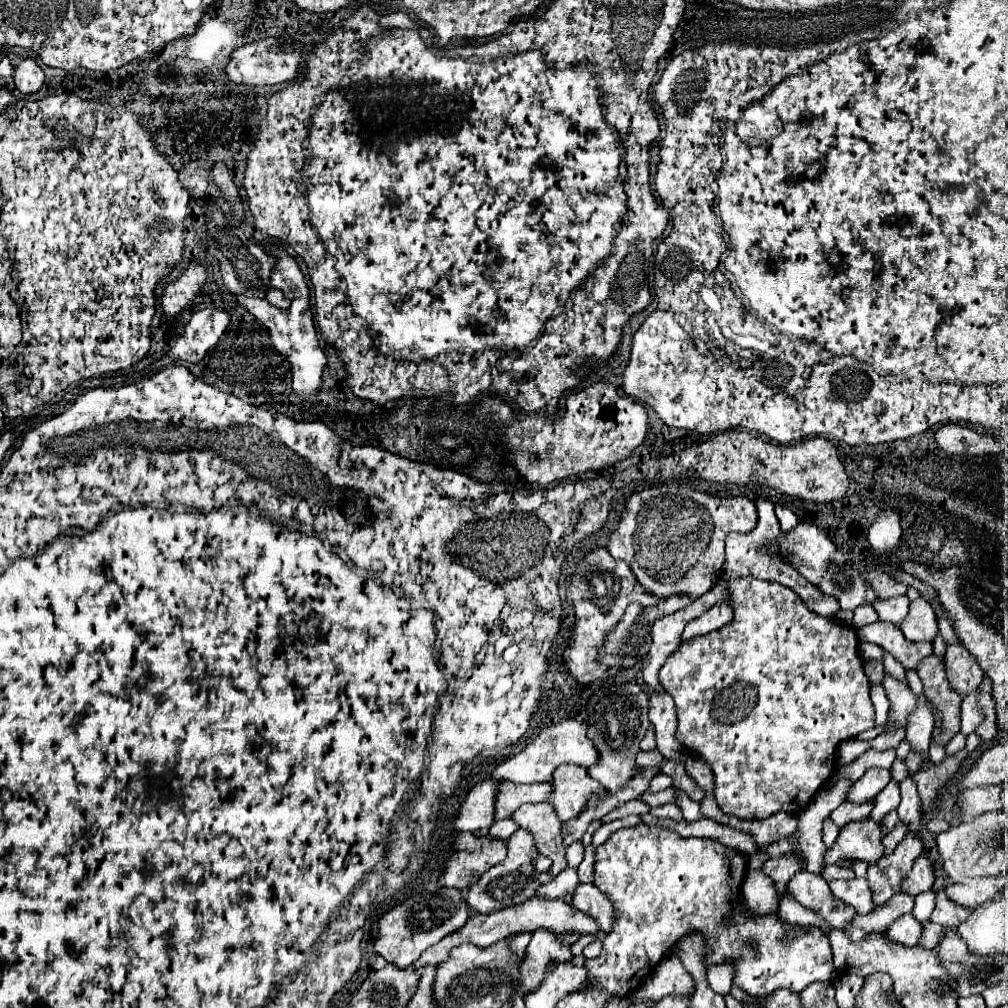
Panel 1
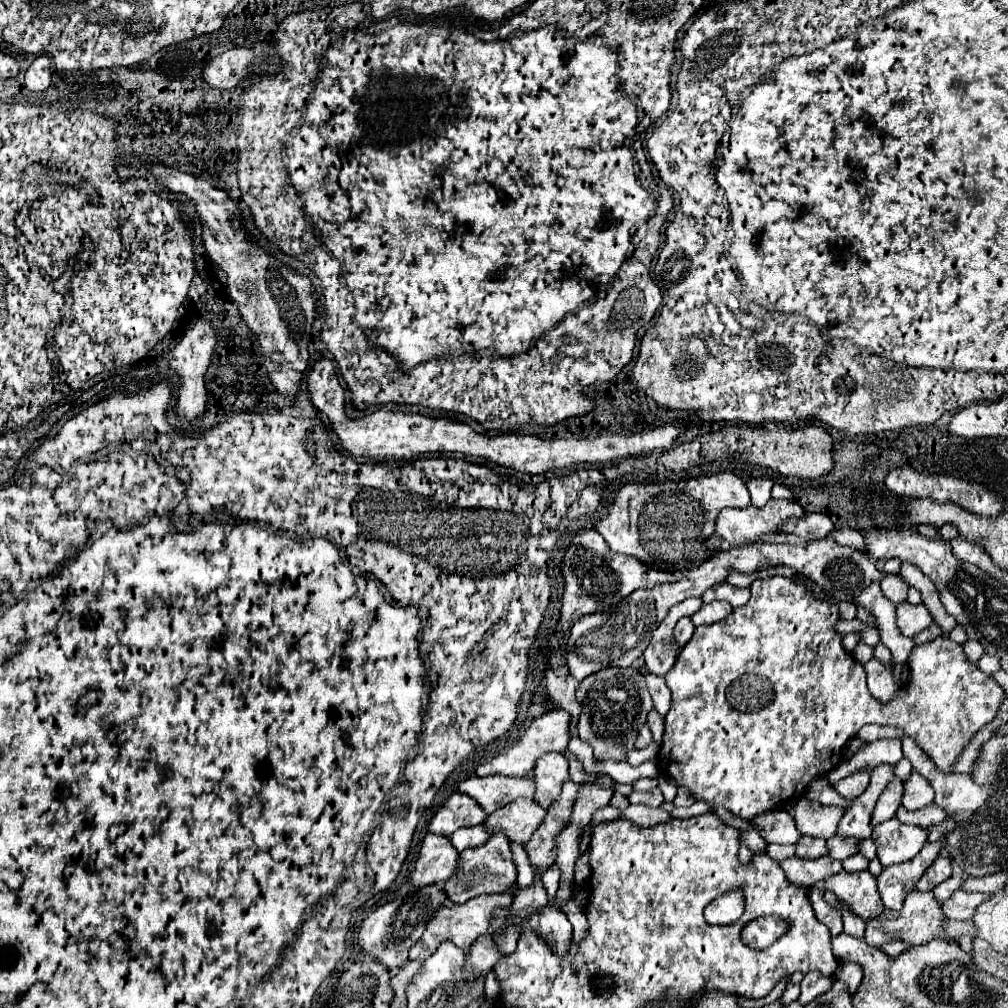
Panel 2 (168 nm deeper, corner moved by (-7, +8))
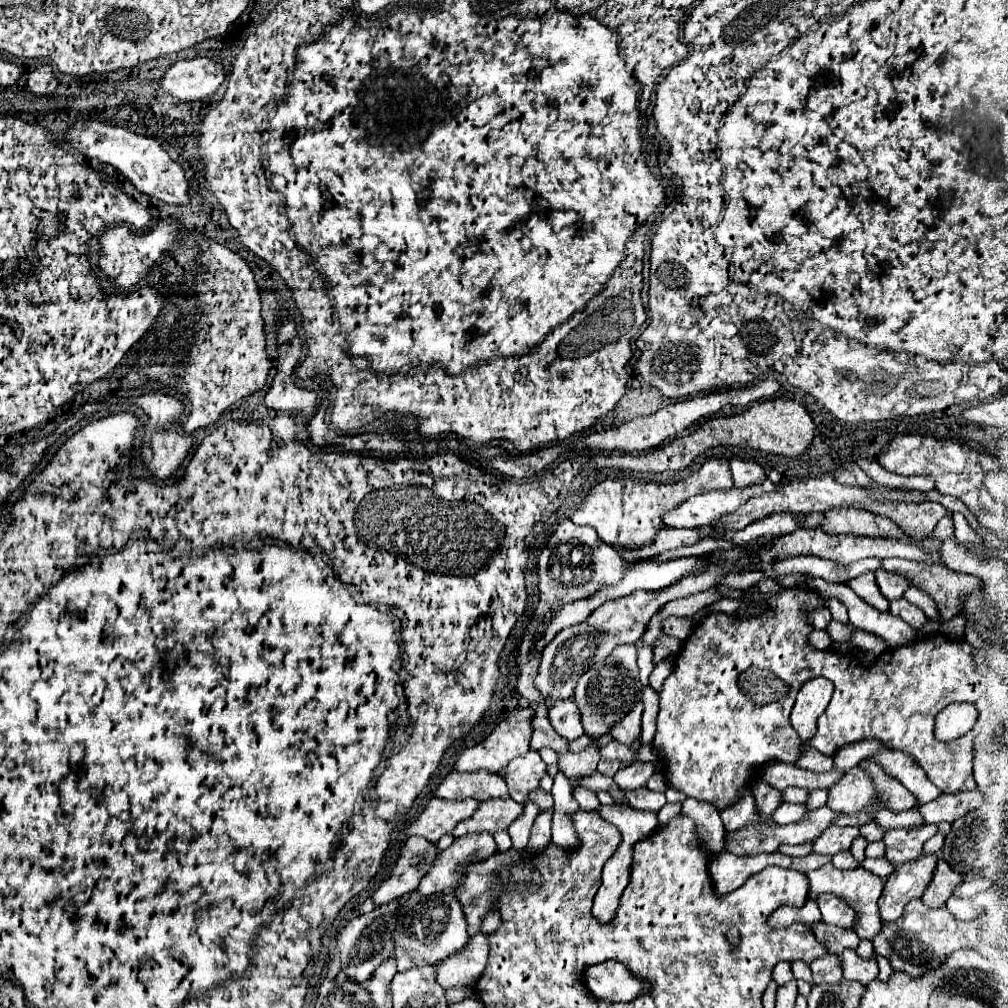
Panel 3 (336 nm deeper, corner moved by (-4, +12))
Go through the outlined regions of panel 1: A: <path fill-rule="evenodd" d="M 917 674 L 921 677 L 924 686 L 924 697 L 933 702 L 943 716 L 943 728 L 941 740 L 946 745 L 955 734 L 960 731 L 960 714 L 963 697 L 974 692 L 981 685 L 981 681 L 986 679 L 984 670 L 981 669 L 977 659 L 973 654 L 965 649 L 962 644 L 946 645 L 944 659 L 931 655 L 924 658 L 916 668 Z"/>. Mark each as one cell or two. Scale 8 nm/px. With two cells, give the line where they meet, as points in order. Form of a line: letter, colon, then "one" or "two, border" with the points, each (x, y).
A: two, border (944, 659), (943, 664), (948, 684), (962, 697)

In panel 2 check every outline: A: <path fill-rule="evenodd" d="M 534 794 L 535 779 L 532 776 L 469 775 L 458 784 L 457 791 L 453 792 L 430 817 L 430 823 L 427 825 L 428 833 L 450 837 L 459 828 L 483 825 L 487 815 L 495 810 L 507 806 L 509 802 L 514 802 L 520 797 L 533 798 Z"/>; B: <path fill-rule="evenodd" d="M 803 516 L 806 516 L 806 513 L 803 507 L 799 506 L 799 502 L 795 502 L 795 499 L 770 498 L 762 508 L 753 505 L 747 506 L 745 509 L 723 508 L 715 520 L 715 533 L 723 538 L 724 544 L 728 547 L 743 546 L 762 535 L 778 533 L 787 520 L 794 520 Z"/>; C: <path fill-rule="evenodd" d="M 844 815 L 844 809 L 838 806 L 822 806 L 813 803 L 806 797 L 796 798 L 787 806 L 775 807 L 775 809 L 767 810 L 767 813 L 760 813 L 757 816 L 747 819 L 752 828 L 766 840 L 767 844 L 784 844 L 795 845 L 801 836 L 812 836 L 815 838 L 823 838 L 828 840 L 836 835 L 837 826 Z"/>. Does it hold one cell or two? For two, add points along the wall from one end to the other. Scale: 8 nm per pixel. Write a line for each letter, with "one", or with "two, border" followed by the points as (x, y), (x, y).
A: two, border (456, 791), (468, 794), (486, 815)
B: one
C: two, border (786, 806), (786, 810), (792, 816), (795, 828), (801, 835)

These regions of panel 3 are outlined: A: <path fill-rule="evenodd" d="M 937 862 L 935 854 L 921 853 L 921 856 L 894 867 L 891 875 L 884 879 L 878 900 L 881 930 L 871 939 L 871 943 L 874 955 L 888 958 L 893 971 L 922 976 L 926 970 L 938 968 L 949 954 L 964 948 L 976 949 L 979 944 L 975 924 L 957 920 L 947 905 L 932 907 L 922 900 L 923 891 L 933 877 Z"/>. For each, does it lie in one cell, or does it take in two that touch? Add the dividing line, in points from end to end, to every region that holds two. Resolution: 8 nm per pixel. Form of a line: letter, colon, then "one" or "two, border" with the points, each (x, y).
A: two, border (921, 897), (912, 897), (905, 904), (900, 915), (893, 921), (882, 922)

